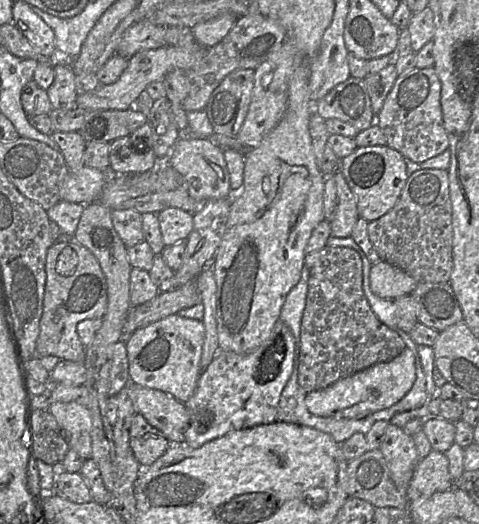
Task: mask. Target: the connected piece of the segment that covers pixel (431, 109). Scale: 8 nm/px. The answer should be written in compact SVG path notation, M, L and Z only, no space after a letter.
M414 67L399 74L374 124L386 135L389 147L420 164L449 148L440 100L441 81L434 67Z

